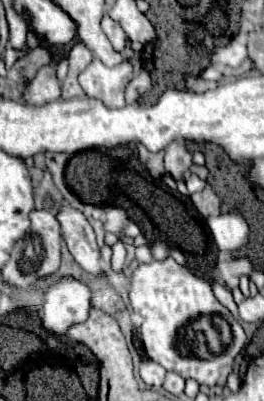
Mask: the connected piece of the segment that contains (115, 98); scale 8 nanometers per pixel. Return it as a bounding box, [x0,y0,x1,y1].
[81,59,133,107]

